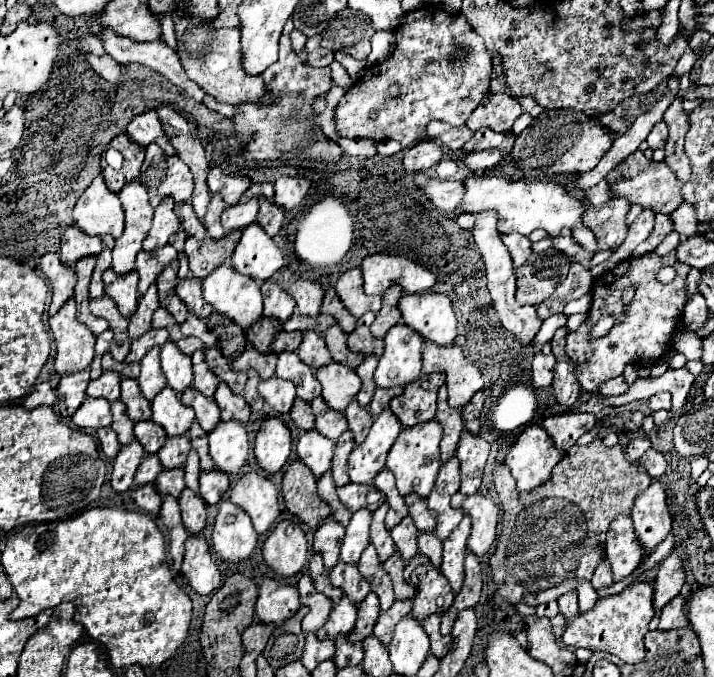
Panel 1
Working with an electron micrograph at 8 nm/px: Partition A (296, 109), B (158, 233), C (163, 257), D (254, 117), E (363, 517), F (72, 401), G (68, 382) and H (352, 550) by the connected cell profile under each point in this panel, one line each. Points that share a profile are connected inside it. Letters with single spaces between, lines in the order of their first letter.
A D
B
C
E H
F G

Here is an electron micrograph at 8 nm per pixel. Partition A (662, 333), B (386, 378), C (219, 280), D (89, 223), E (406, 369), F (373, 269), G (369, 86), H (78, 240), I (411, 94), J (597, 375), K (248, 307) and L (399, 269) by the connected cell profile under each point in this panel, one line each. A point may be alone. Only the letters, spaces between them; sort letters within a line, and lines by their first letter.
A J
B E
C K
D
F L
G I
H

